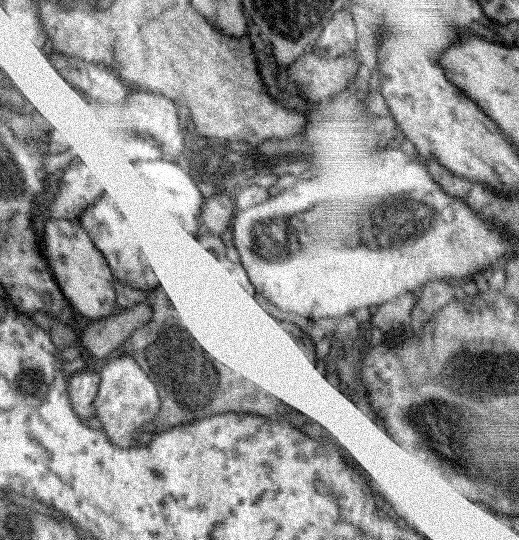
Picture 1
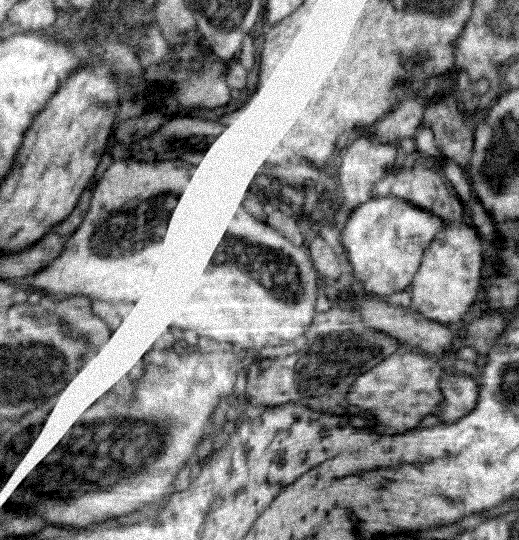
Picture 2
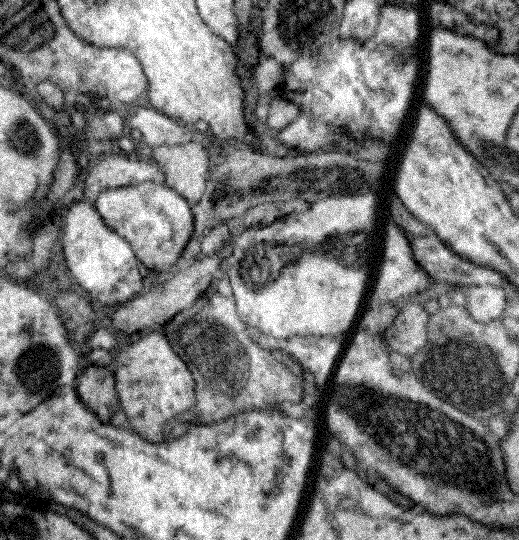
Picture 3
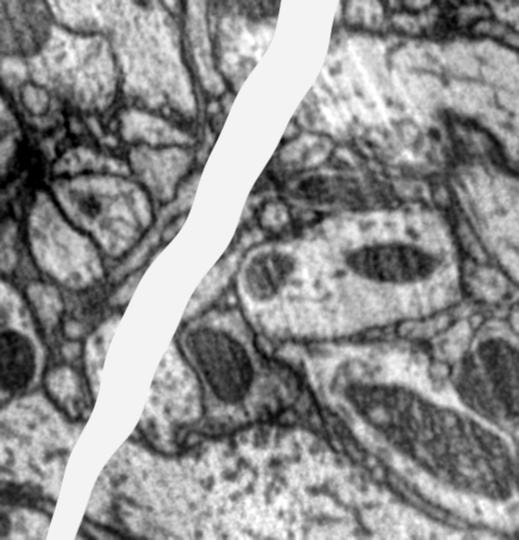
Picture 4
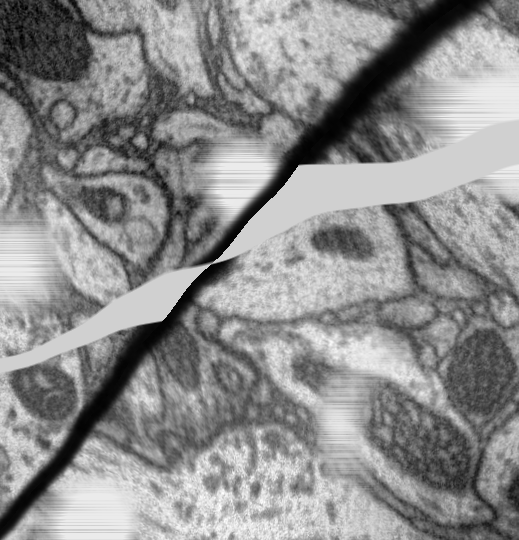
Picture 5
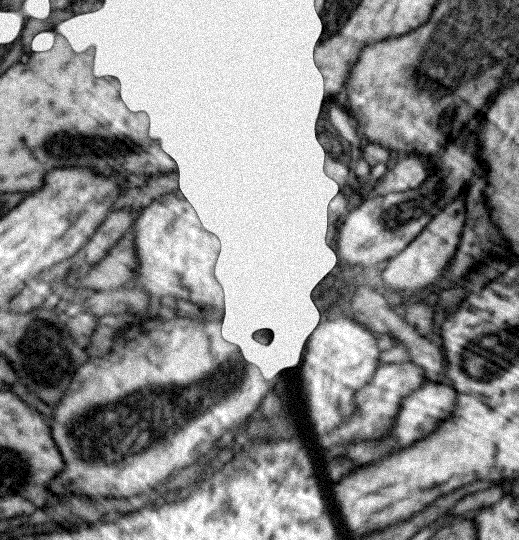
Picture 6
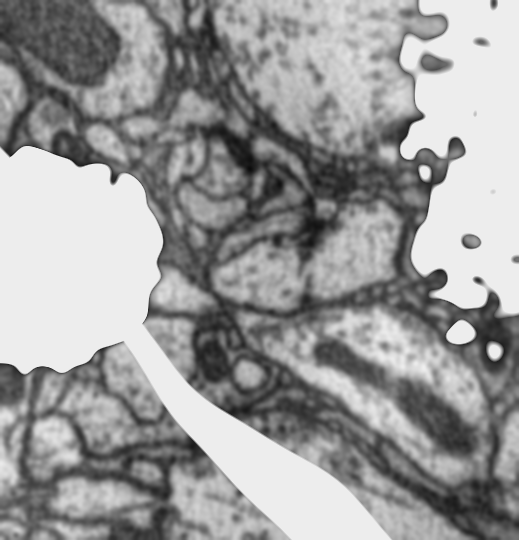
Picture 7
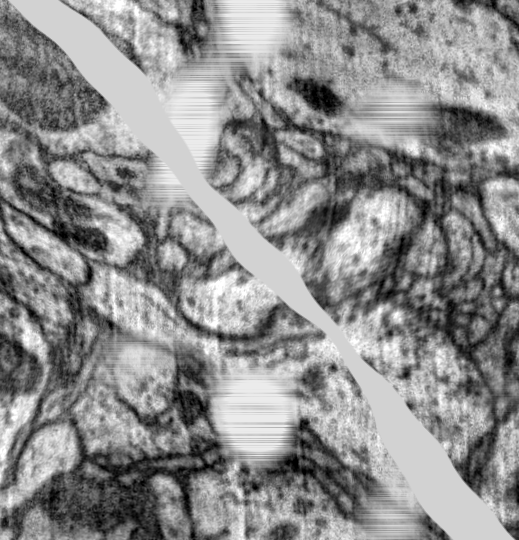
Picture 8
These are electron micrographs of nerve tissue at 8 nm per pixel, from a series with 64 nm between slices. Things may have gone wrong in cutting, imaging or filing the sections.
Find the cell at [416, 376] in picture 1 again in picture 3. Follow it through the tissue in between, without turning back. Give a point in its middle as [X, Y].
[401, 364]

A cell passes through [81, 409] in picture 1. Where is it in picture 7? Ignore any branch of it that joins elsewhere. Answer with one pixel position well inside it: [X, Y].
[54, 444]

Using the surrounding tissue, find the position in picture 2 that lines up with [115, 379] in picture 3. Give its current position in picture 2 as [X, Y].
[440, 389]

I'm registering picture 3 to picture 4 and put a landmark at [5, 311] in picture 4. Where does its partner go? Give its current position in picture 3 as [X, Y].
[35, 321]

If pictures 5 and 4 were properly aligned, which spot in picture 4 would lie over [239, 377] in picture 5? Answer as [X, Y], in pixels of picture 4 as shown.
[279, 394]

